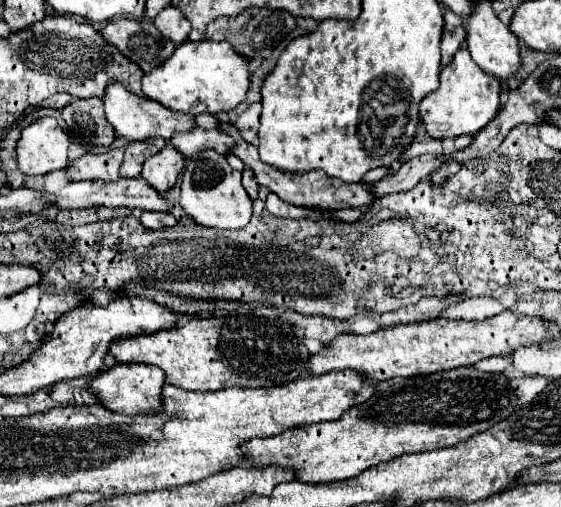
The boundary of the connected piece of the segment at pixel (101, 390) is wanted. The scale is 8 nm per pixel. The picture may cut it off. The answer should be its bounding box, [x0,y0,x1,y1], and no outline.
[91,363,163,415]

